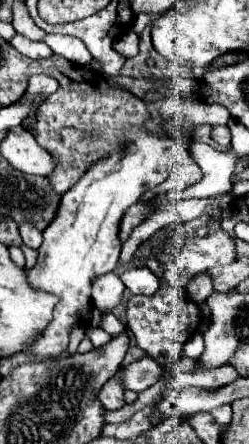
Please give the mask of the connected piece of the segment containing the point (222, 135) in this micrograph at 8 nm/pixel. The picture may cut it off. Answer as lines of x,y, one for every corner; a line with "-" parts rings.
213,126
211,138
213,138
217,144
221,144
221,146
229,146
229,142
231,142
231,132
229,132
227,126

